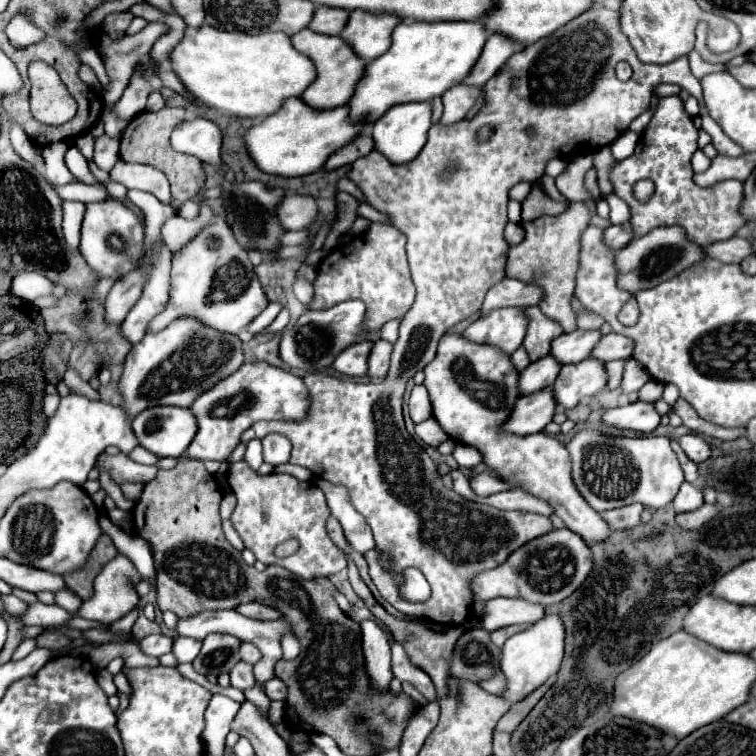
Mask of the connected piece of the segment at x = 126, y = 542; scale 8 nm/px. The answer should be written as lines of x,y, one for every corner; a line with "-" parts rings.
101,512
101,528
107,536
111,536
115,548
125,554
135,568
139,570
139,574
143,578
153,576
153,556
151,556
151,546
147,540
135,536
135,534
125,534
121,528
117,528
103,512

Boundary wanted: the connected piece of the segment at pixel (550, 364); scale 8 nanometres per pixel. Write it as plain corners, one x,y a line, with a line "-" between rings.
545,356
537,362
531,362
525,370
519,372
519,392
521,392
521,396
549,388
555,382
559,370
561,370
561,364
557,364
553,360
553,356

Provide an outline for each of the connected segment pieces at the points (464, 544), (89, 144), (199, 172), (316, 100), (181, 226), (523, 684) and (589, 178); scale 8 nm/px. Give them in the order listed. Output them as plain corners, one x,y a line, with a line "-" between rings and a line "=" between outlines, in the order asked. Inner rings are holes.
593,6
567,22
563,28
555,30
551,36
527,46
517,56
511,56
501,69
485,84
485,104
483,108
469,120
461,120
453,126
433,124
427,134
427,144
419,152
413,162
407,164
391,164
377,150
369,152
357,160
347,174
367,196
367,202
377,210
391,216
391,224
399,228
407,236
407,258
413,276
413,284
417,288
417,296
405,318
399,326
399,338
395,342
391,354
391,370
389,376
379,384
361,384
349,378
337,378
325,372
307,372
303,376
305,386
309,388
309,412
305,420
271,420
253,424
243,436
243,442
253,438
263,438
269,432
285,434
291,444
291,464
299,464
309,468
313,474
321,476
331,484
345,484
349,488
349,500
359,514
365,516
367,524
375,536
375,550
365,554
369,564
369,574
381,596
399,612
411,616
423,616
435,624
453,624
459,626
471,612
471,590
469,580
481,570
495,568
503,564
505,556
533,540
535,536
547,534
553,530
553,524
547,516
533,512
501,512
489,508
485,504
469,502
455,494
453,490
443,488
441,476
437,474
437,466
429,458
429,454
409,436
405,430
401,402
405,392
405,380
413,378
415,372
423,370
433,358
437,350
439,338
451,330
461,320
475,314
487,290
505,278
505,264
509,244
503,236
507,224
507,192
519,182
531,182
543,176
545,162
555,156
575,156
585,152
595,152
597,148
611,144
619,134
627,130
631,120
639,114
647,112
653,88
661,82
679,84
691,96
699,100
703,130
713,138
713,146
723,156
741,156
743,150
721,130
721,126
705,112
703,104
703,88
701,82
691,74
687,56
677,58
665,66
641,64
627,40
627,36
619,28
619,12
-
619,60
627,60
633,66
633,76
629,82
621,82
615,76
615,64
-
483,124
491,124
495,134
487,142
475,142
475,130
-
525,128
533,128
535,134
529,136
-
379,552
391,558
391,566
379,566
-
407,566
415,566
423,572
427,582
433,588
433,596
427,602
403,602
397,594
397,582
401,578
401,570
=
85,132
85,134
81,134
81,136
75,138
75,146
81,150
81,154
83,154
87,160
93,158
93,144
95,144
95,140
93,140
93,136
91,136
89,132
=
161,108
159,112
141,112
137,116
137,164
149,164
167,174
173,192
173,206
181,206
185,200
191,200
197,190
203,188
203,168
197,156
189,156
173,150
169,138
177,124
183,122
187,112
183,108
=
305,28
305,30
297,32
291,38
291,42
297,48
297,52
301,52
309,60
313,60
313,64
317,68
317,78
301,94
301,100
307,106
313,106
317,110
329,110
329,108
345,106
349,102
353,90
355,90
357,80
363,76
365,62
361,62
361,58
355,56
353,50
339,36
325,36
325,34
317,34
317,32
311,32
=
201,204
201,214
195,220
185,220
185,218
177,218
177,214
173,218
169,218
163,228
161,228
161,236
167,242
169,250
175,252
177,248
181,248
183,244
187,244
203,226
207,226
211,218
211,208
207,204
=
549,614
541,622
535,622
527,630
511,636
501,650
501,672
507,684
507,690
501,694
501,698
515,704
531,694
535,688
539,688
551,674
557,674
563,658
563,638
565,628
555,614
=
591,168
591,170
587,172
587,176
585,176
585,188
589,190
589,194
591,194
591,198
593,198
595,202
601,200
601,192
599,192
599,188
597,188
597,174
595,174
593,168

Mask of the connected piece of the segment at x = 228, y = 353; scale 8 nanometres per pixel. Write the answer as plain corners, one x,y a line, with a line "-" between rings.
193,318
171,322
157,334
145,338
131,348
125,358
123,374
117,390
123,398
121,408
133,420
149,406
187,406
201,392
209,390
221,378
233,374
243,364
241,340
199,324

